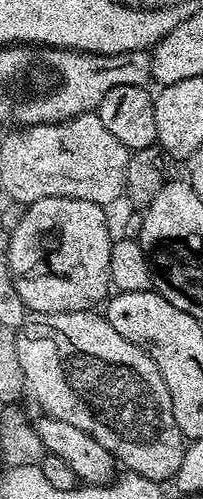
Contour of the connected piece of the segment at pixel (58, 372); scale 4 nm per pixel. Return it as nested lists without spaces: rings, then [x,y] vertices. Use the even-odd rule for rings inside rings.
[[[93,310],[52,313],[51,315],[34,313],[27,318],[25,325],[17,328],[16,349],[19,351],[20,368],[23,370],[25,386],[28,388],[29,394],[34,394],[35,401],[42,406],[41,410],[45,414],[60,417],[60,421],[69,421],[70,424],[84,429],[84,433],[88,433],[88,437],[96,437],[96,441],[100,441],[100,445],[104,445],[104,449],[108,449],[108,453],[112,453],[121,466],[122,463],[126,466],[123,468],[127,472],[142,475],[145,479],[155,481],[163,481],[162,479],[173,480],[182,464],[187,444],[184,442],[184,437],[176,425],[176,417],[172,413],[172,397],[168,393],[168,385],[164,385],[164,377],[160,377],[160,369],[156,369],[152,357],[148,357],[146,351],[141,351],[139,347],[132,345],[132,341],[120,337],[120,333],[116,333],[116,329],[112,329],[112,325],[108,325],[108,321],[101,314],[94,314],[98,313]]]

